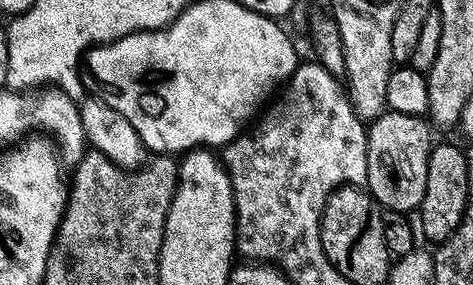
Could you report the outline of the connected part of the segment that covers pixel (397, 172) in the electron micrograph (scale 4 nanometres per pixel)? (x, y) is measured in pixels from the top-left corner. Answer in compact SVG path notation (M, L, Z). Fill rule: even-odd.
M384 110L367 128L367 183L375 203L391 212L414 213L425 198L433 128L424 117Z

